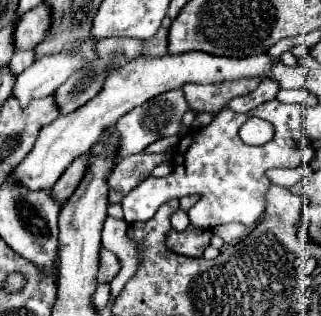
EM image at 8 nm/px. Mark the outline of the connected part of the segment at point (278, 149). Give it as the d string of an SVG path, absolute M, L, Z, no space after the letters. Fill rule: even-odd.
M272 100L272 102L256 106L248 114L238 114L238 112L232 112L232 110L222 110L222 112L218 112L214 116L214 120L206 128L192 130L184 138L180 138L180 142L178 142L178 146L174 150L174 170L172 170L172 174L168 174L164 178L152 178L150 176L150 178L146 178L144 182L140 182L136 188L132 188L126 194L126 198L122 200L124 220L128 224L132 224L132 222L146 222L170 198L182 198L186 194L198 194L200 200L188 210L188 218L190 218L192 226L202 228L202 230L212 230L212 228L216 228L220 224L230 224L230 222L240 222L244 226L252 226L264 214L264 196L266 196L266 190L270 186L270 180L266 178L264 172L268 168L296 168L296 166L300 166L302 160L298 158L296 150L298 150L298 144L302 142L302 138L304 138L304 130L302 130L302 106L298 106L298 104L282 104L278 100ZM250 116L258 116L258 118L264 118L264 120L272 122L272 126L274 126L276 132L274 132L274 138L268 144L264 144L264 146L246 146L240 140L238 128Z

